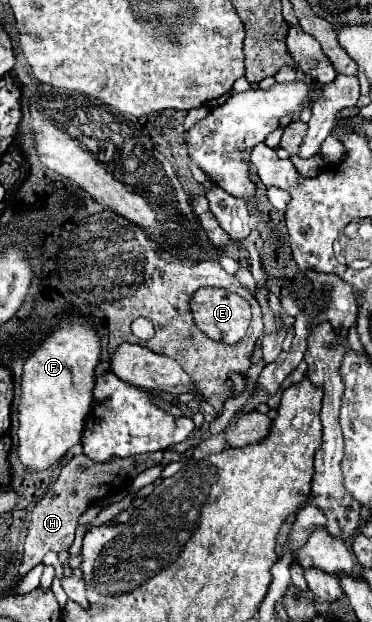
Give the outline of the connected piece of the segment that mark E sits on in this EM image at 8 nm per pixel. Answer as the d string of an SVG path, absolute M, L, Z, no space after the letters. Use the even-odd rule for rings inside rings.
M203 287L193 293L193 299L189 303L191 303L191 313L197 327L207 337L223 343L237 343L239 339L243 339L251 321L251 305L241 295L231 293L229 289L223 289L223 287Z

